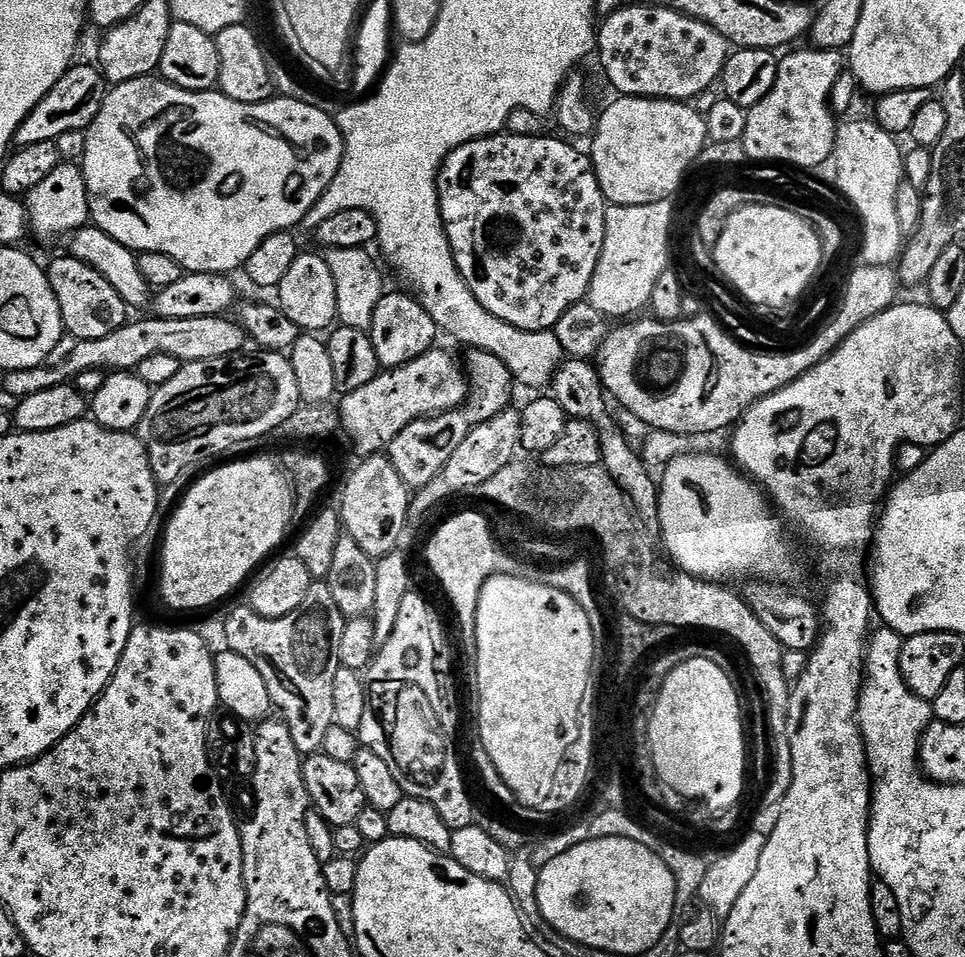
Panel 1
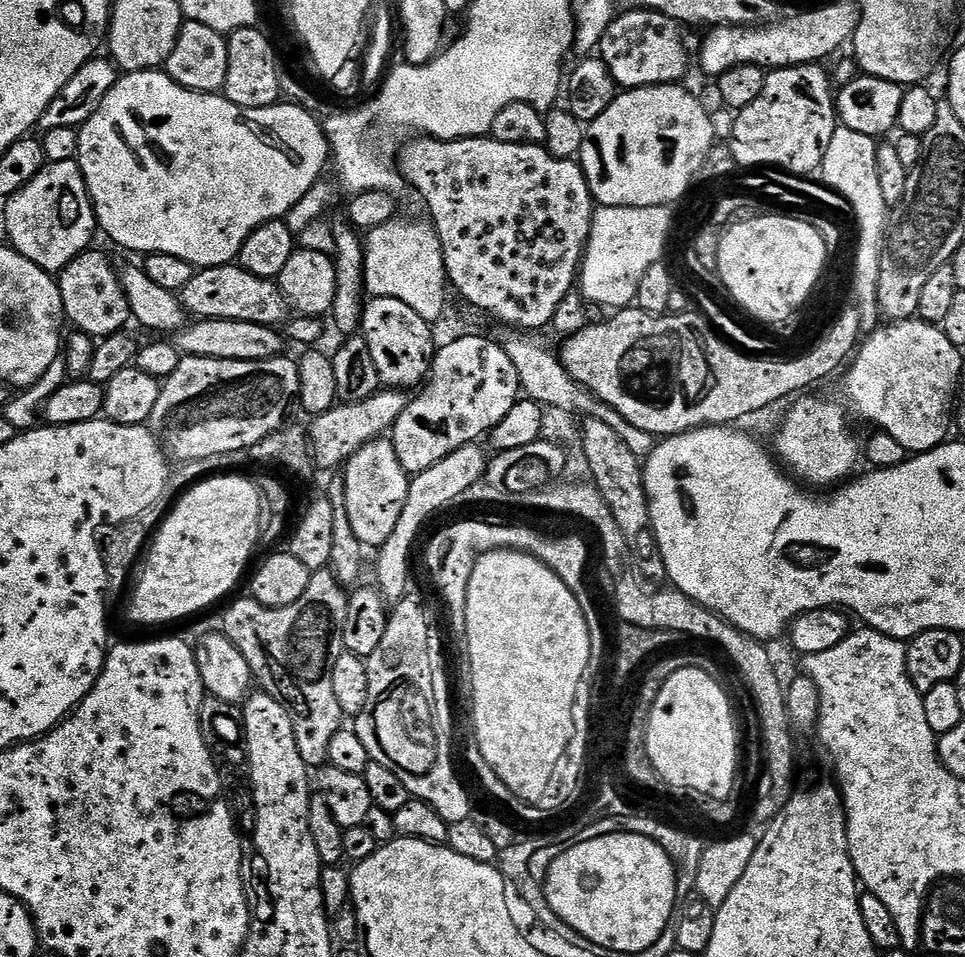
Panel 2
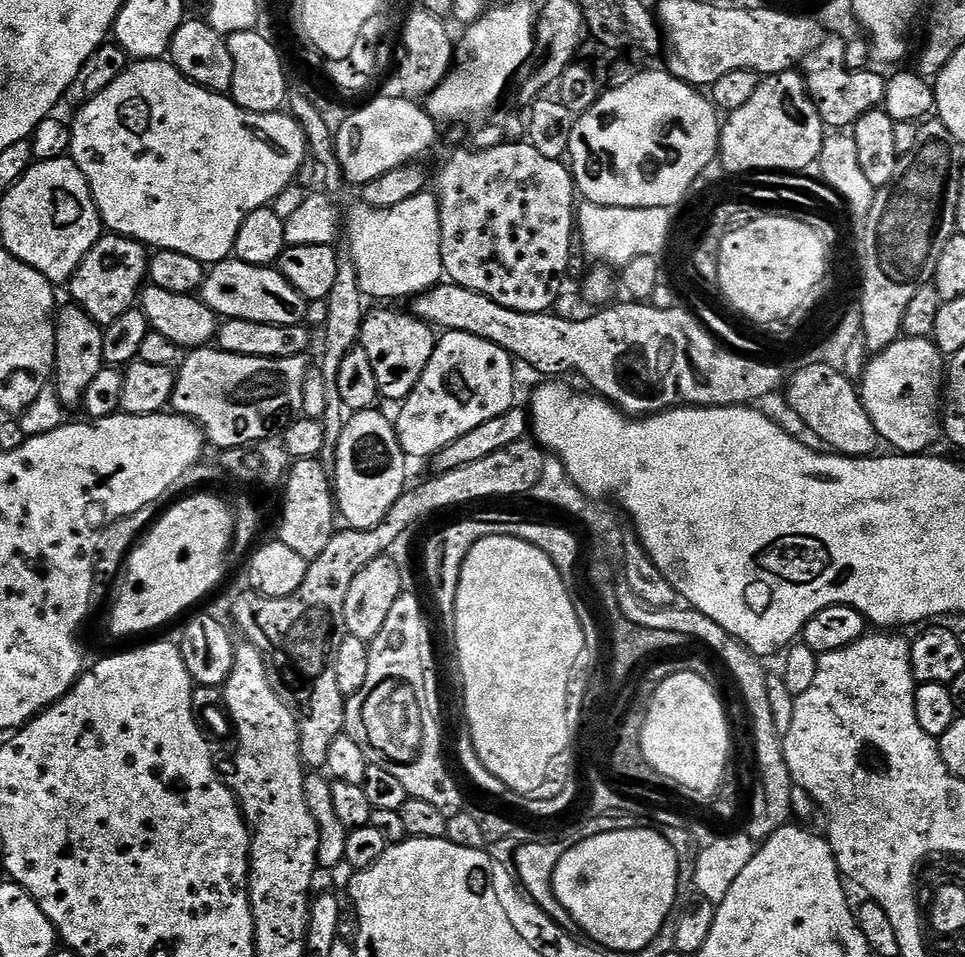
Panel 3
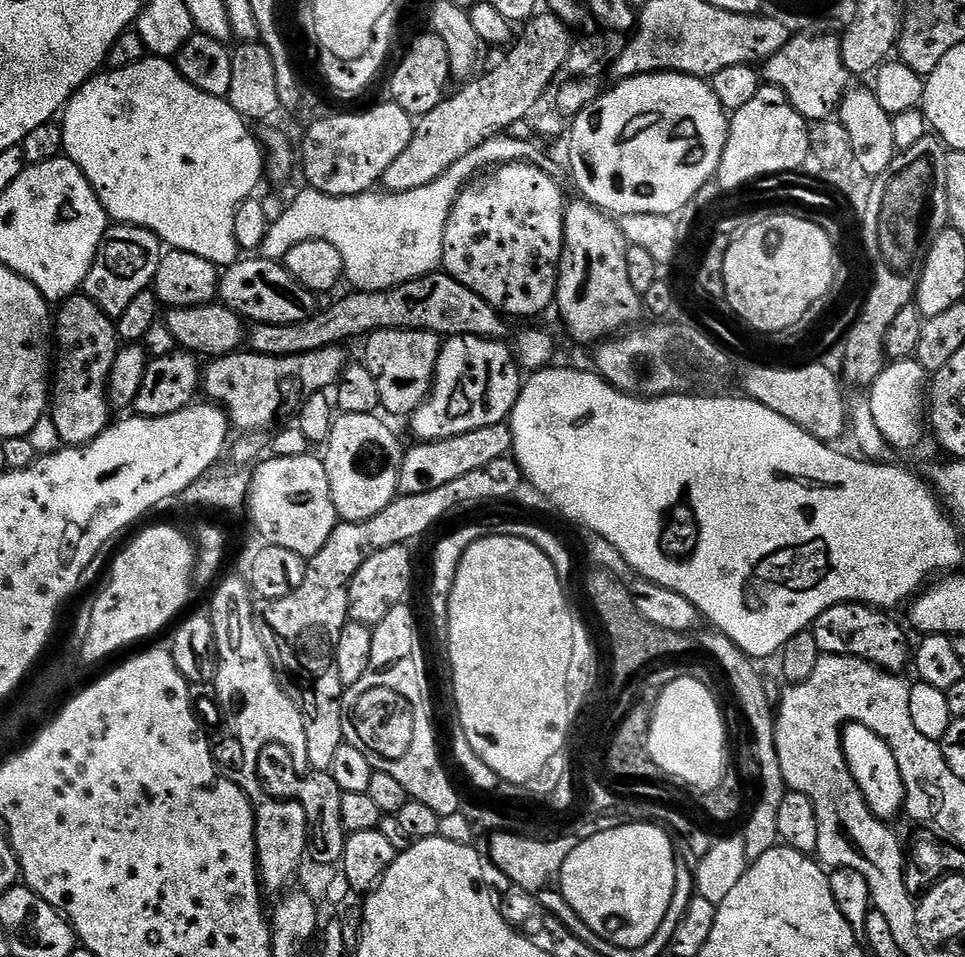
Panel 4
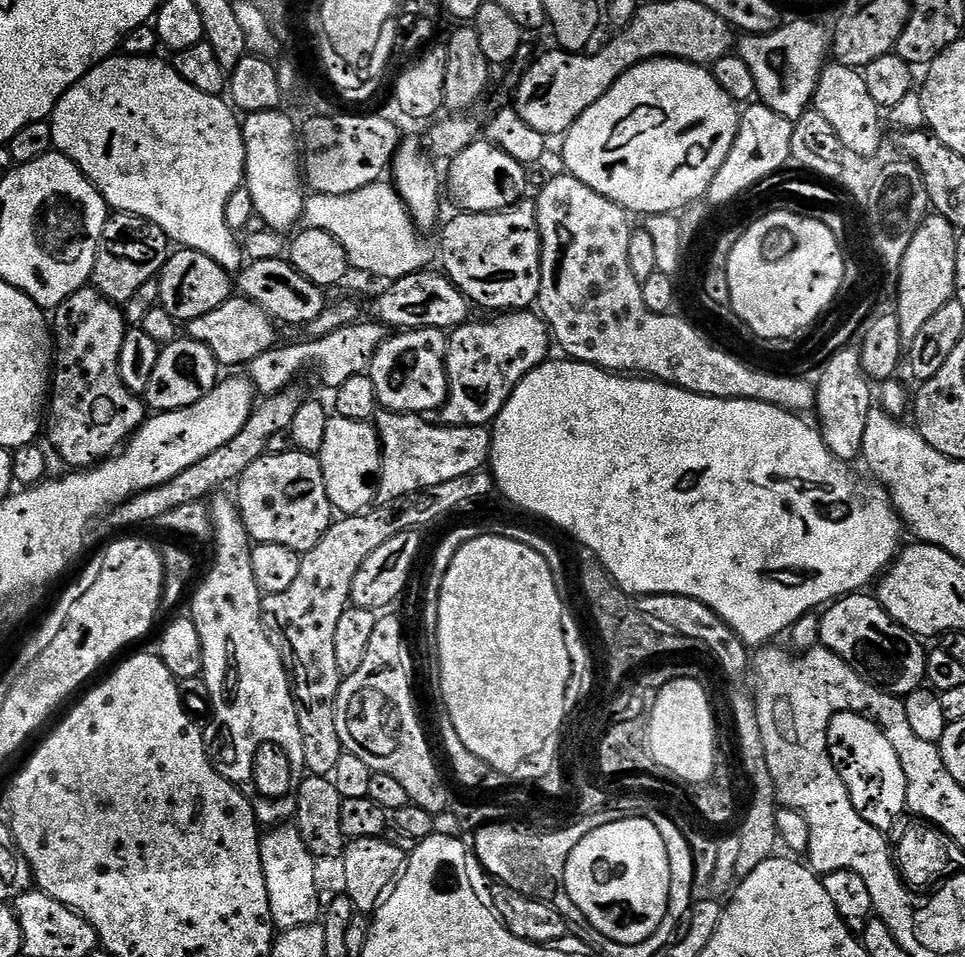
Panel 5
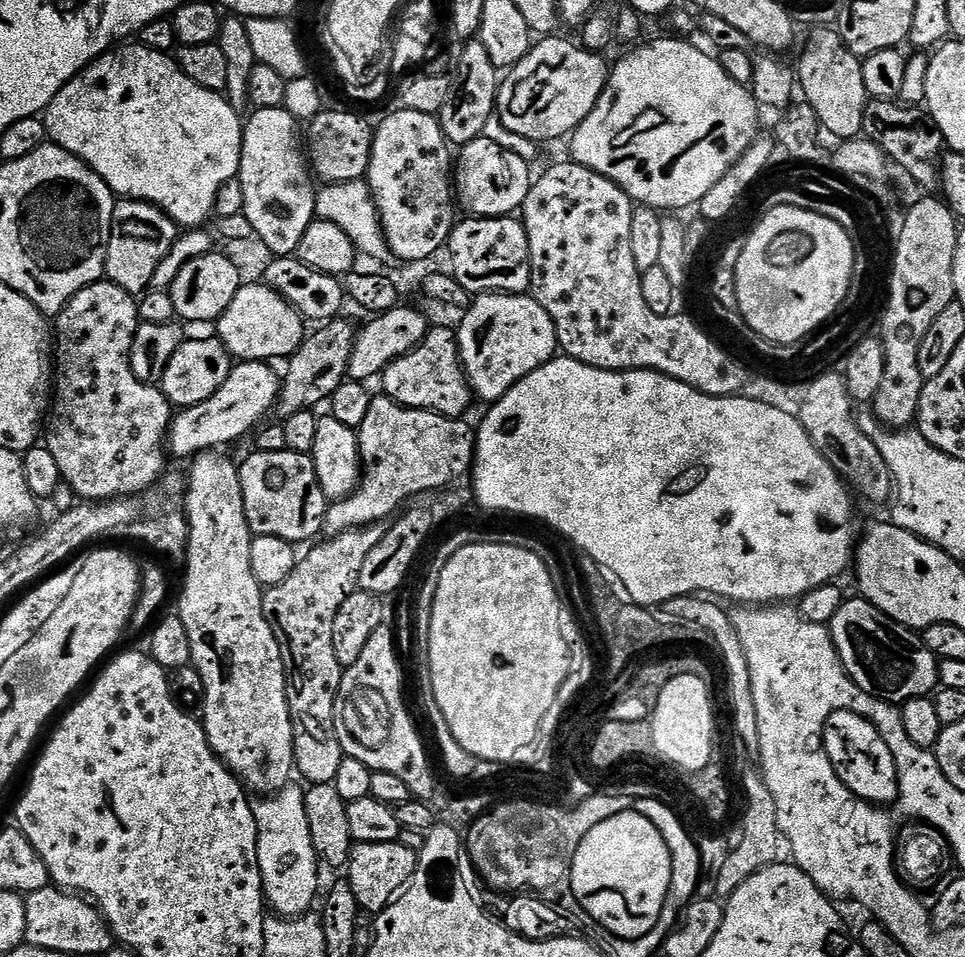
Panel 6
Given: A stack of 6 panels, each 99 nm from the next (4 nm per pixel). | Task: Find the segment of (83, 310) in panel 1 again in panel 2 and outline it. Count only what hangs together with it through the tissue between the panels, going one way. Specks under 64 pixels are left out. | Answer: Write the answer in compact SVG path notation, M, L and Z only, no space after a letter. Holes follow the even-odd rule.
M89 250L74 258L74 262L67 264L58 273L58 283L62 294L62 306L67 323L77 332L84 332L93 338L103 338L115 332L125 331L129 327L132 311L128 305L128 299L124 293L123 286L120 285L120 277L117 269L112 269L112 264L100 252Z

